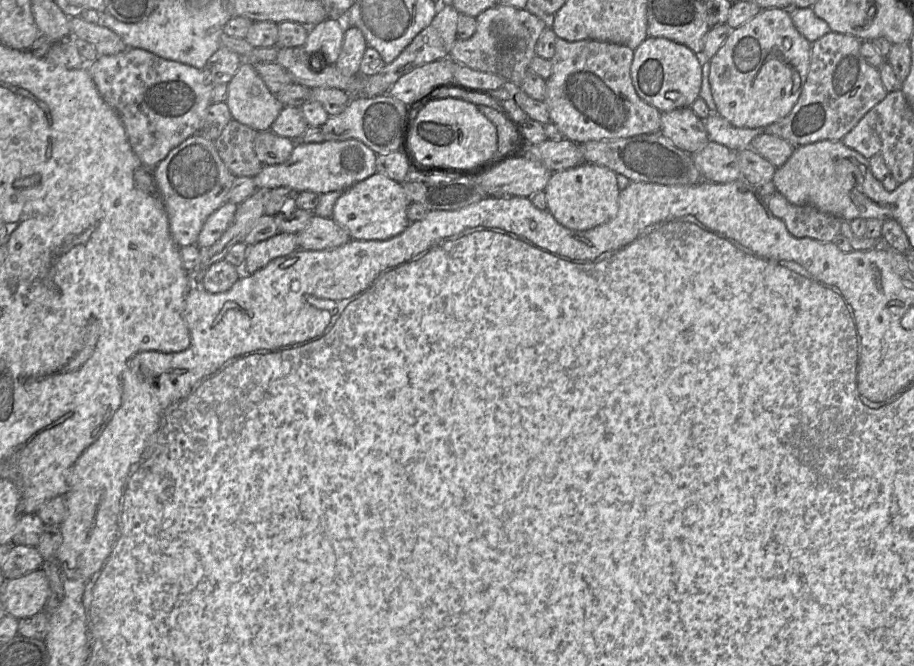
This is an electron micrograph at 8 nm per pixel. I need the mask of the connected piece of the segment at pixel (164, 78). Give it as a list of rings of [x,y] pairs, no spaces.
[[[128,48],[115,55],[97,56],[86,65],[98,93],[120,117],[132,150],[141,162],[149,167],[157,166],[173,148],[198,133],[208,107],[213,103],[214,84],[204,69],[163,59],[143,49]]]

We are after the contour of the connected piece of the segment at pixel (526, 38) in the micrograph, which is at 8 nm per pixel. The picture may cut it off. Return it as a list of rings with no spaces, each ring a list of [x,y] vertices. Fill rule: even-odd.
[[[501,3],[484,10],[477,17],[477,27],[473,36],[469,39],[457,39],[454,43],[450,57],[469,68],[495,73],[520,86],[528,70],[530,63],[536,55],[535,47],[537,41],[546,29],[545,22],[539,17],[531,14],[525,8],[518,9]],[[498,22],[507,25],[509,36],[506,36],[504,29],[500,30],[506,40],[498,37],[494,27]],[[507,51],[511,51],[507,54]]]

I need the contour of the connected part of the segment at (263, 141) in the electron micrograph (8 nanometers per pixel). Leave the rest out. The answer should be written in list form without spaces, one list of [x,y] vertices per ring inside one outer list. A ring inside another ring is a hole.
[[[266,130],[258,132],[254,141],[254,150],[263,165],[276,165],[290,157],[295,145],[294,140]]]

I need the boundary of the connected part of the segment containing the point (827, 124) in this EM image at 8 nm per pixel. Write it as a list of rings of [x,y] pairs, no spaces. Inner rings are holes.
[[[830,31],[811,45],[810,67],[799,99],[782,120],[764,128],[794,147],[817,141],[841,139],[861,118],[887,95],[878,68],[866,62],[860,53],[861,39]]]

